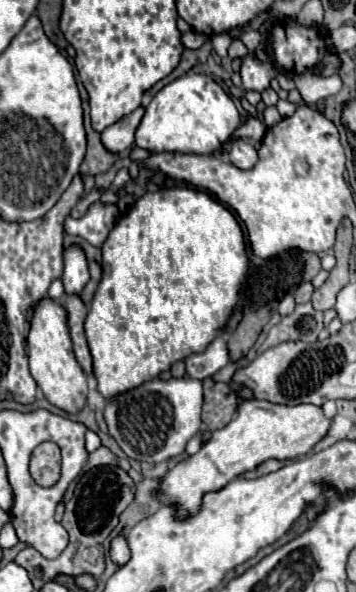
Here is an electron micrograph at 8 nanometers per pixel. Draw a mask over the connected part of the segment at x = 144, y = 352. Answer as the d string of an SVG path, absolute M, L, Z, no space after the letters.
M175 185L163 191L147 191L143 197L137 199L137 203L123 215L119 217L119 221L115 223L115 227L111 229L109 237L105 239L103 247L103 277L99 281L99 287L95 291L89 315L85 319L85 333L87 333L87 341L89 341L89 349L93 355L93 373L99 381L99 391L105 399L115 397L123 391L129 391L149 379L155 379L159 373L169 371L169 367L175 361L181 361L185 357L189 357L191 353L203 353L205 347L223 333L225 323L229 321L237 301L239 301L239 289L243 279L247 277L249 271L249 257L247 257L247 243L245 243L245 235L241 229L241 223L237 221L237 217L233 215L233 211L229 207L225 207L219 199L215 199L213 195L209 195L207 191L195 189L195 187L187 187L187 185Z

